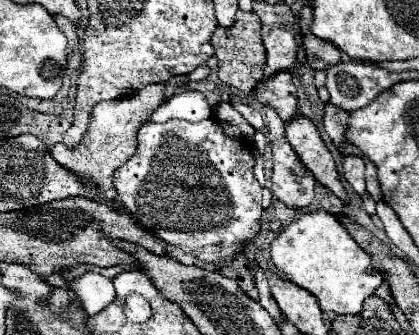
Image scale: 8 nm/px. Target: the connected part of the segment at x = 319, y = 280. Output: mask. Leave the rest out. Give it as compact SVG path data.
M326 210L302 214L296 222L284 228L278 238L274 238L270 252L278 272L314 294L320 308L336 316L360 314L364 300L384 282L384 276L372 268L370 254L354 242L342 222Z

